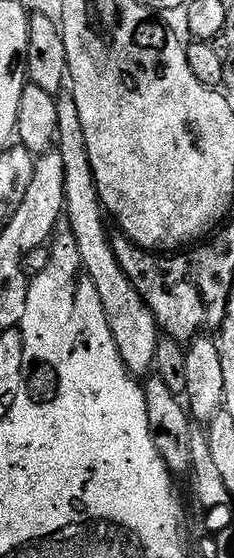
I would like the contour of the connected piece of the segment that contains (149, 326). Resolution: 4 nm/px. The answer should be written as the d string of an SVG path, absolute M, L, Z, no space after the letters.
M66 83L57 91L54 96L56 101L56 123L57 123L57 150L63 159L65 177L65 205L63 210L64 218L69 218L68 234L73 235L77 246L78 257L84 274L89 275L88 282L99 293L99 301L103 303L103 313L107 317L107 325L111 325L111 337L113 344L117 346L119 357L123 365L134 377L145 377L154 370L155 349L159 338L159 328L151 313L149 306L142 301L140 293L133 288L128 277L123 273L121 266L117 263L117 258L113 253L111 237L105 233L105 223L101 220L103 208L101 198L97 192L97 183L94 181L93 170L90 167L90 159L87 157L86 142L83 141L83 129L79 124L79 111L75 109L74 87Z

